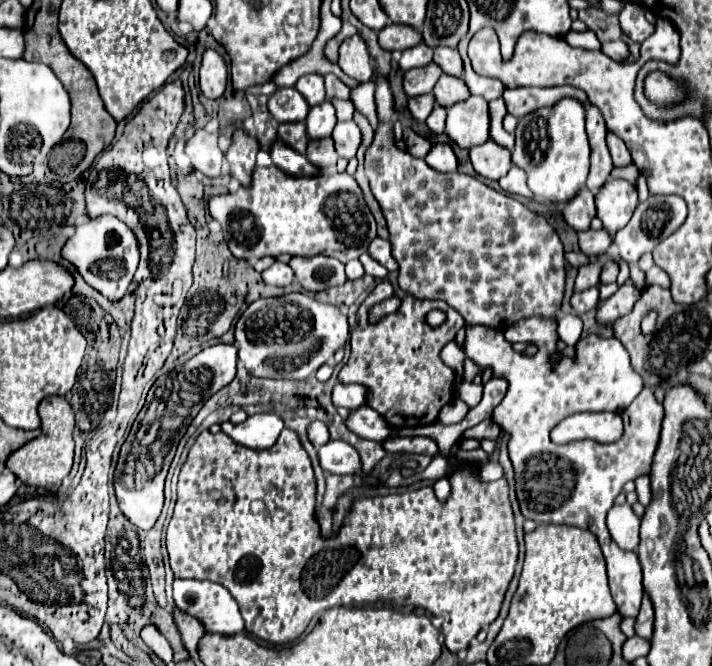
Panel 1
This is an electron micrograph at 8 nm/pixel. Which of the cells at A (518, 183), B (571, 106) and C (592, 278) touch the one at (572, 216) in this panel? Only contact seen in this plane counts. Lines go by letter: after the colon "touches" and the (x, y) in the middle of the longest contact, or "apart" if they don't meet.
A: apart
B: touches (572, 196)
C: apart

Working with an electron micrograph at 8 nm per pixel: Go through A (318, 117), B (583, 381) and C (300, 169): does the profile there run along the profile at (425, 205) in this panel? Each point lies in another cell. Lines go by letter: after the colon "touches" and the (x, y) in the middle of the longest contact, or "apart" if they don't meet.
A: apart
B: touches (511, 324)
C: apart

